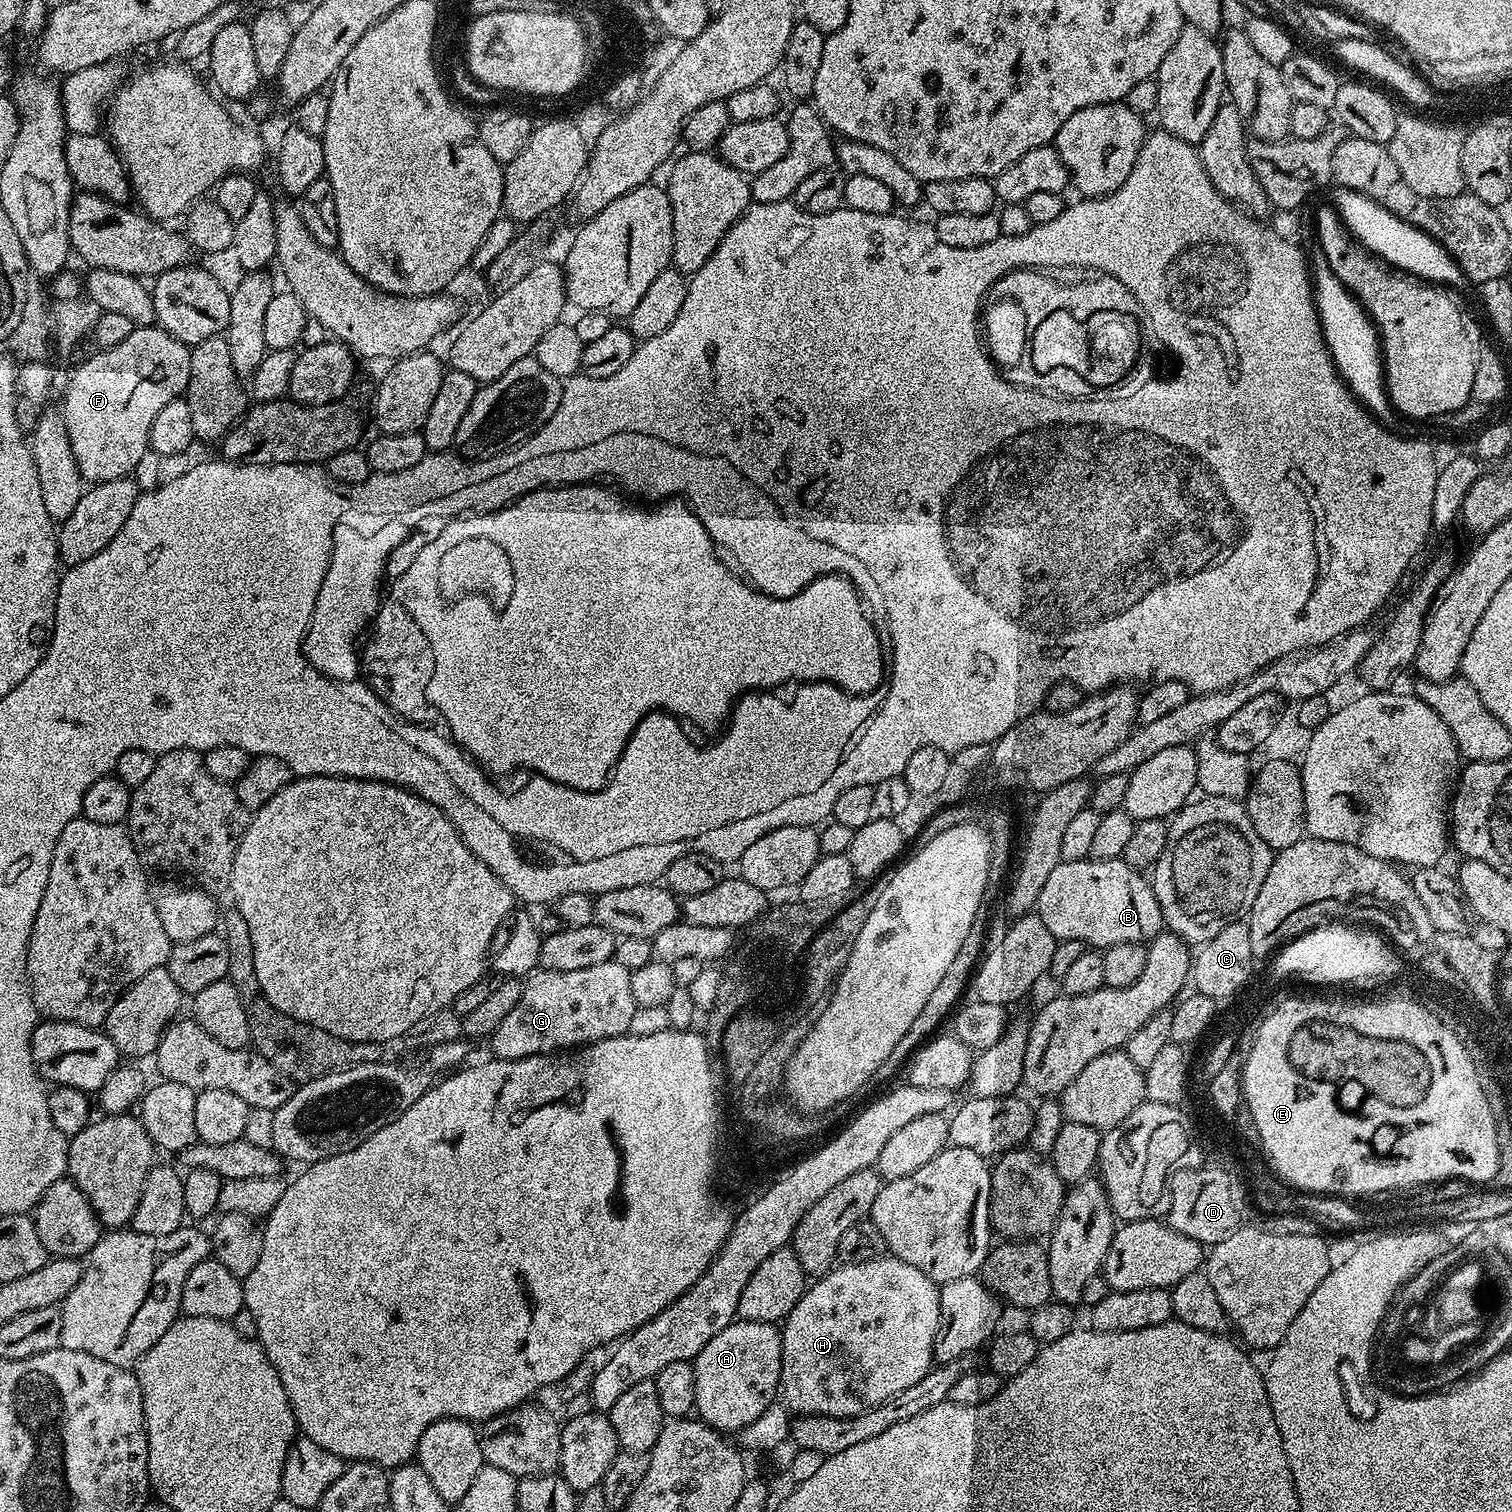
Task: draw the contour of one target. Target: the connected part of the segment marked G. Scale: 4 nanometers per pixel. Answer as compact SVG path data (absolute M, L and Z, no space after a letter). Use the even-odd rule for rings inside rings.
M609 962L573 972L537 970L527 977L518 1006L490 1037L491 1055L498 1060L547 1056L561 1050L576 1050L606 1038L623 1036L634 1018L637 1002L630 988L631 971Z

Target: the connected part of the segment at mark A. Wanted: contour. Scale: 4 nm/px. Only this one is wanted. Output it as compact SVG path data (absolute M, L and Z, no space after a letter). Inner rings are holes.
M737 1319L722 1334L714 1334L706 1346L696 1355L692 1364L694 1370L695 1415L705 1424L721 1433L739 1433L741 1429L754 1422L766 1408L777 1399L780 1387L780 1367L782 1366L782 1332L776 1324L763 1324Z

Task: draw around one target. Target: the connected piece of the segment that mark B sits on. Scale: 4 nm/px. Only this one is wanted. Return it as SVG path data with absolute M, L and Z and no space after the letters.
M1123 858L1119 860L1065 860L1046 878L1042 894L1038 894L1035 911L1042 918L1046 930L1055 936L1057 941L1082 940L1085 945L1096 950L1103 950L1121 944L1134 942L1147 945L1159 936L1165 927L1158 898L1154 898L1149 877L1143 871L1132 868Z

